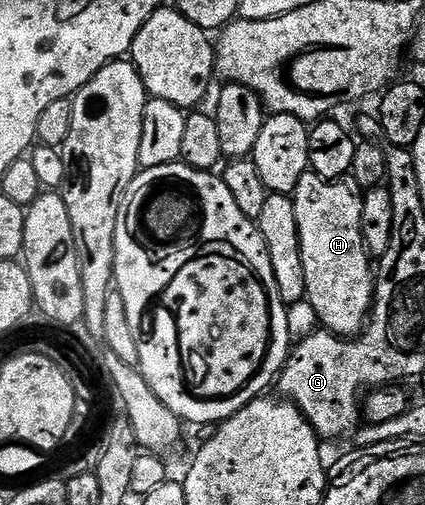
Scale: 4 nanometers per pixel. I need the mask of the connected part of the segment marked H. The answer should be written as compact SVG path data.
M305 173L298 181L294 198L302 245L302 269L306 269L306 302L312 306L314 313L318 313L319 326L323 330L337 337L359 336L367 324L374 298L374 267L362 237L360 218L364 196L361 188L348 177L330 180L323 179L321 175Z

